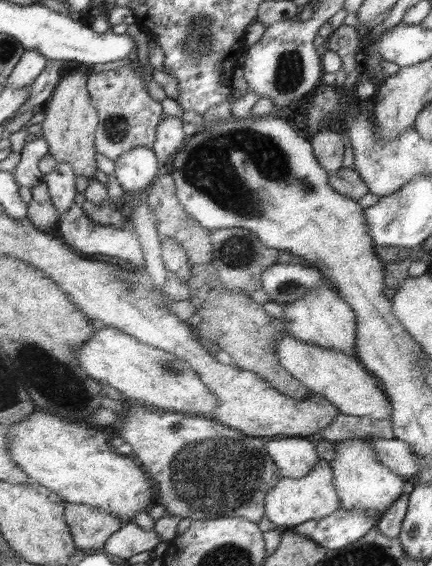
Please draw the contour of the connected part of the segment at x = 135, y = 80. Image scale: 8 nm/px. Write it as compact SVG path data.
M125 65L113 71L92 72L87 84L91 103L99 110L97 145L103 157L115 162L133 148L152 148L155 144L157 123L161 121L161 115L165 114L161 111L161 104L155 103L147 95L142 70L133 70L131 65Z

